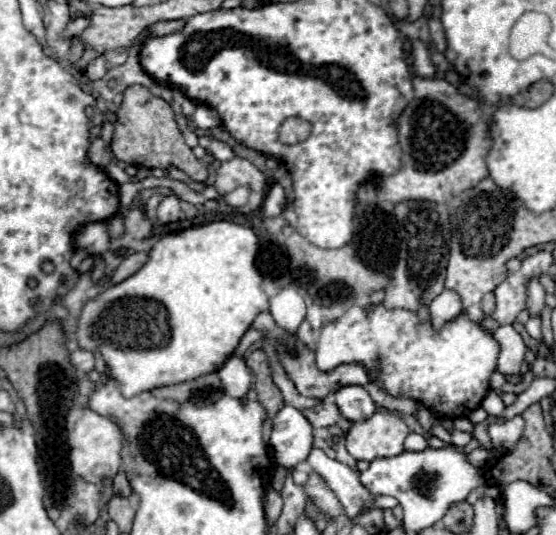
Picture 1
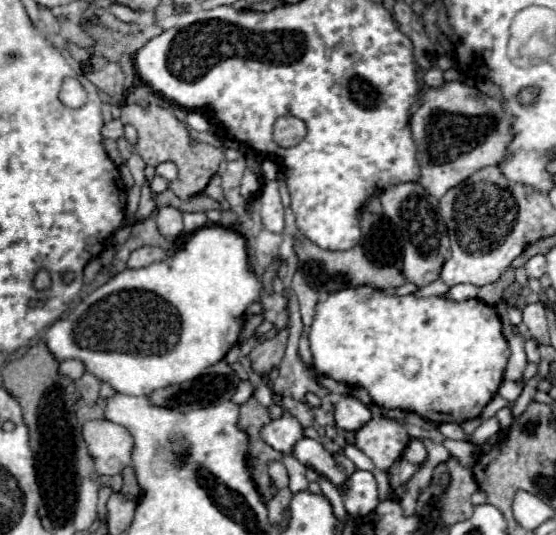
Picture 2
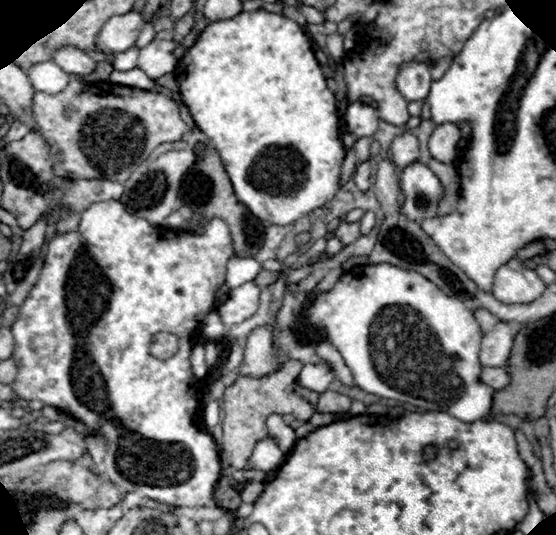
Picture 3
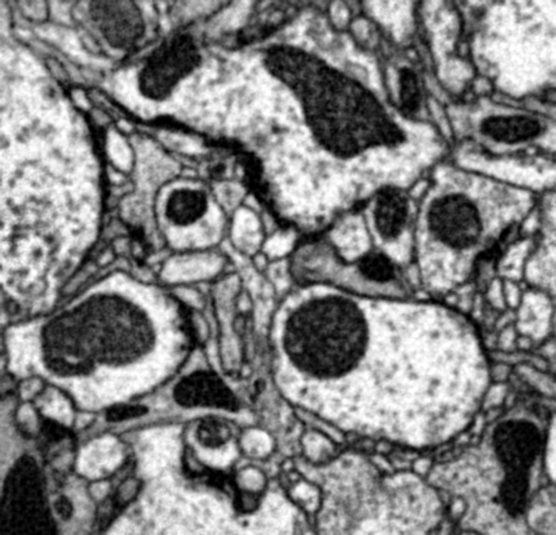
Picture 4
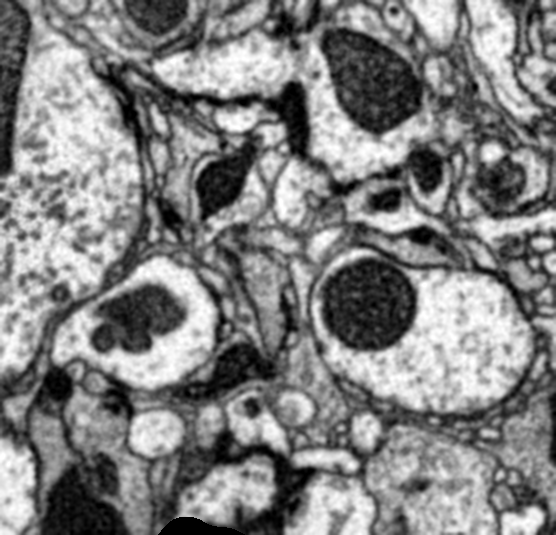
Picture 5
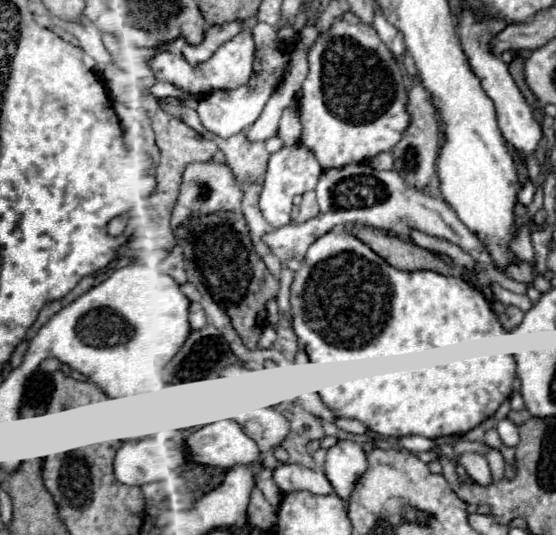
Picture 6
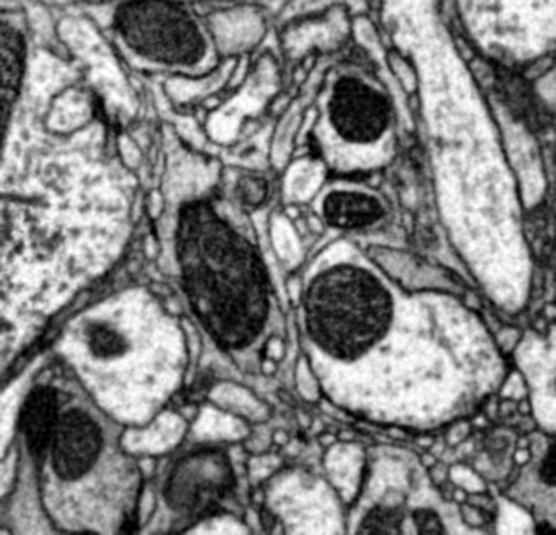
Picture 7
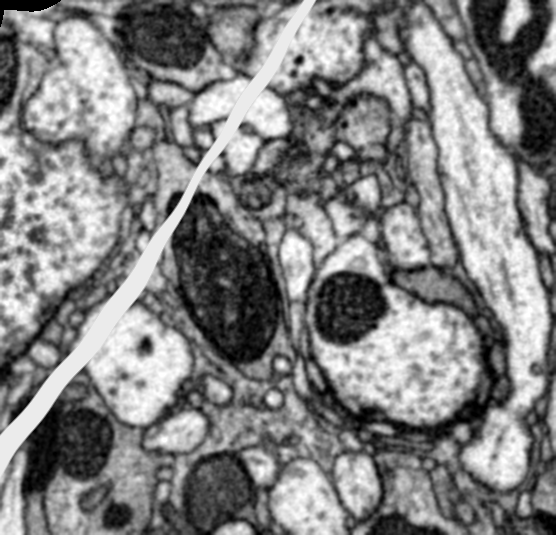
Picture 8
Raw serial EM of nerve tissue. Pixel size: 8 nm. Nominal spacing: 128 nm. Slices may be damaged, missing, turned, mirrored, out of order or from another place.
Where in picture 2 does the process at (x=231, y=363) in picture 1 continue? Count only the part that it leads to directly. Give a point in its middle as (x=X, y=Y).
(x=244, y=390)

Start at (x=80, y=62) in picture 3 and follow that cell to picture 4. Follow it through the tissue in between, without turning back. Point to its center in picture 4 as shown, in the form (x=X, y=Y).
(x=513, y=267)

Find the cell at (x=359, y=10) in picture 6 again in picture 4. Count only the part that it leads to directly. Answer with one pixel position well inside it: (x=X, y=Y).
(x=340, y=15)

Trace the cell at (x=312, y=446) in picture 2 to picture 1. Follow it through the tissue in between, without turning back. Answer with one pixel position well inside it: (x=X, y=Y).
(x=344, y=481)

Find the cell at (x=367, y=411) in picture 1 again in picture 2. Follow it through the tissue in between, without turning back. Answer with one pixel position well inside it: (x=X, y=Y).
(x=351, y=414)

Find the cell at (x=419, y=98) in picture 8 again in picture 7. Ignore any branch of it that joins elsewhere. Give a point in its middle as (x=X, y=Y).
(x=401, y=69)

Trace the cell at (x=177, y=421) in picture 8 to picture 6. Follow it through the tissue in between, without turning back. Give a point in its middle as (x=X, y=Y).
(x=144, y=462)

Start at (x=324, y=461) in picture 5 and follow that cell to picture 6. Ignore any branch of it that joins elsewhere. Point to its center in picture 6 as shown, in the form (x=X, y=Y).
(x=290, y=478)

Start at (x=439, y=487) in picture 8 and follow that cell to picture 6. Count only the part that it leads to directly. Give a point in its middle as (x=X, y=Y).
(x=550, y=483)

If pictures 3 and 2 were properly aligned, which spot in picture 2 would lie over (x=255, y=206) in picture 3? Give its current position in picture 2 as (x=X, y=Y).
(x=341, y=285)

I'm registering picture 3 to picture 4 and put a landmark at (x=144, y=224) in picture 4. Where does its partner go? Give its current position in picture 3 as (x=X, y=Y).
(x=299, y=388)

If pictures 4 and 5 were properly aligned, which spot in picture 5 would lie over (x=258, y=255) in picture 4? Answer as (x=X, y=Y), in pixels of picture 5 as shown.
(x=299, y=228)

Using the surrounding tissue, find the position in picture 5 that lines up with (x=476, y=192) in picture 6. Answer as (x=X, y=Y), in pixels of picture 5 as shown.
(x=494, y=192)

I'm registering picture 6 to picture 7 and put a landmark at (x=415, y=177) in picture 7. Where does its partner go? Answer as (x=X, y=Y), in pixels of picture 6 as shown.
(x=413, y=156)

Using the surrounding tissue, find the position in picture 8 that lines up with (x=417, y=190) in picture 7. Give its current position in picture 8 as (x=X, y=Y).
(x=424, y=195)

